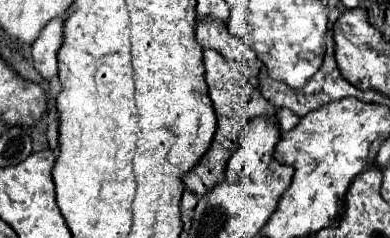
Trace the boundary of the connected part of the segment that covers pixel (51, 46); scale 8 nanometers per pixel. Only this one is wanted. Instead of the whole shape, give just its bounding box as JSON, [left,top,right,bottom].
[31,16,65,80]

